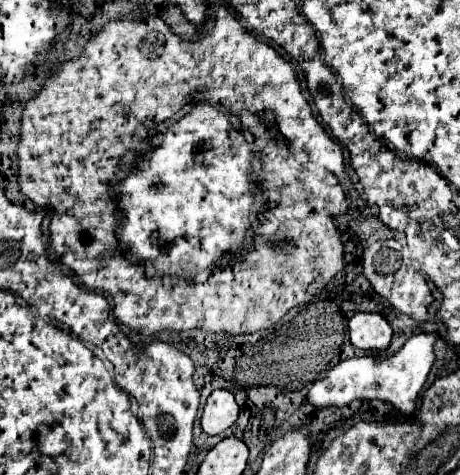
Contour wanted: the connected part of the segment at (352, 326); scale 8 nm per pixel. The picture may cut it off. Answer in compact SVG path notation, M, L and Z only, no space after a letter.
M354 314L348 322L352 346L366 352L384 352L392 338L392 328L388 320L380 314Z

